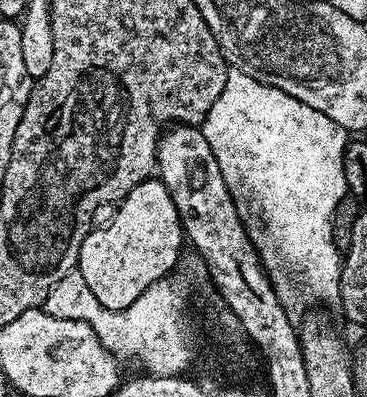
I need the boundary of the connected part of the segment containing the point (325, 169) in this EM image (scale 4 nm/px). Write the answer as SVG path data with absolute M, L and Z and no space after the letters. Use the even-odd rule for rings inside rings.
M230 70L219 101L211 105L200 128L211 145L211 153L215 153L215 161L219 161L223 181L227 181L227 189L237 202L237 211L249 228L249 240L255 244L257 256L277 294L287 296L293 287L294 275L311 298L336 300L339 252L333 243L332 217L335 206L348 194L343 174L345 130L335 125L327 113L319 113L319 109L303 105L303 101L283 93L283 89L275 89L235 70Z

